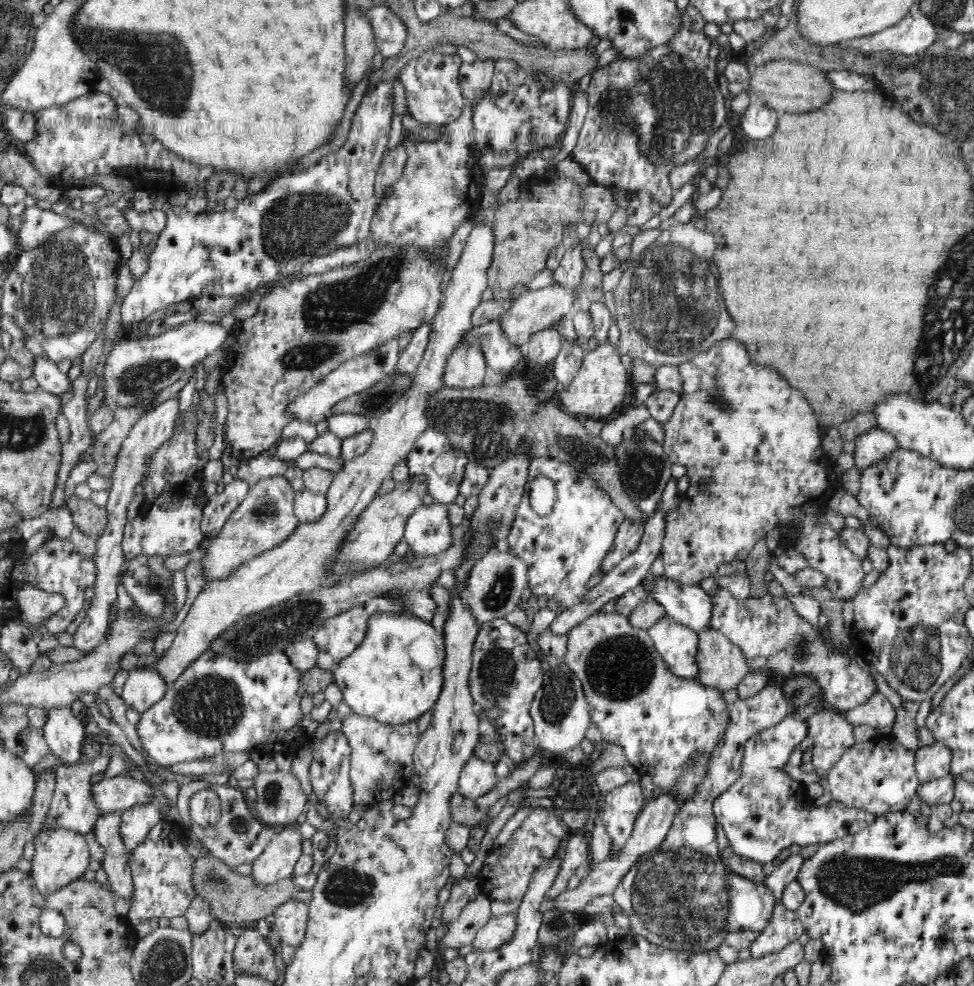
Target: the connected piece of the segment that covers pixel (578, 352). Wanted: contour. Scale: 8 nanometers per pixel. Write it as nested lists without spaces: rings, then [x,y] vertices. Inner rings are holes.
[[[563,341],[562,348],[556,356],[552,368],[553,378],[555,378],[559,389],[566,388],[574,380],[580,370],[585,353],[586,349],[582,349],[580,342],[572,344],[572,342]]]

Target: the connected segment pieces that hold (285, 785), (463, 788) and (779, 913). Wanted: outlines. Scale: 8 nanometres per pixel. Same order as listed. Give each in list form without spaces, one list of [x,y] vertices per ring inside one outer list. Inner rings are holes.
[[[290,770],[259,772],[254,777],[257,792],[256,812],[266,825],[297,825],[297,818],[309,805],[300,781]]]
[[[471,758],[462,769],[457,792],[473,801],[490,794],[499,780],[494,770],[492,762]]]
[[[778,904],[774,908],[772,919],[762,932],[763,934],[751,945],[753,958],[778,953],[793,943],[798,943],[800,936],[804,934],[804,928],[796,911]]]

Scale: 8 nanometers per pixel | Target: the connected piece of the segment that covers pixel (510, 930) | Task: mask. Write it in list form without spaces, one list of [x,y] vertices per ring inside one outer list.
[[[515,914],[491,917],[485,926],[478,930],[473,941],[474,951],[498,951],[505,944],[516,939],[517,922]]]

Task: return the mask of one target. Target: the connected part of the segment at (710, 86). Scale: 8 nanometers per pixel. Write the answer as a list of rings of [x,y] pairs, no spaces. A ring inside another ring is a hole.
[[[683,22],[677,26],[676,32],[664,44],[652,47],[645,50],[639,57],[622,57],[618,56],[611,63],[602,66],[600,70],[594,72],[588,94],[588,112],[585,116],[585,121],[579,132],[577,144],[574,147],[571,155],[576,162],[580,162],[589,174],[593,184],[604,185],[605,187],[624,189],[631,193],[638,190],[648,189],[650,194],[660,203],[660,206],[666,208],[674,195],[675,190],[671,188],[669,181],[669,173],[675,166],[684,166],[684,162],[692,162],[692,158],[700,158],[700,154],[704,154],[704,148],[708,146],[708,138],[712,136],[712,128],[718,130],[723,124],[712,124],[714,122],[714,106],[726,106],[729,101],[726,96],[720,92],[718,85],[718,76],[720,74],[716,61],[710,58],[710,46],[712,39],[708,38],[704,32],[691,31]]]

